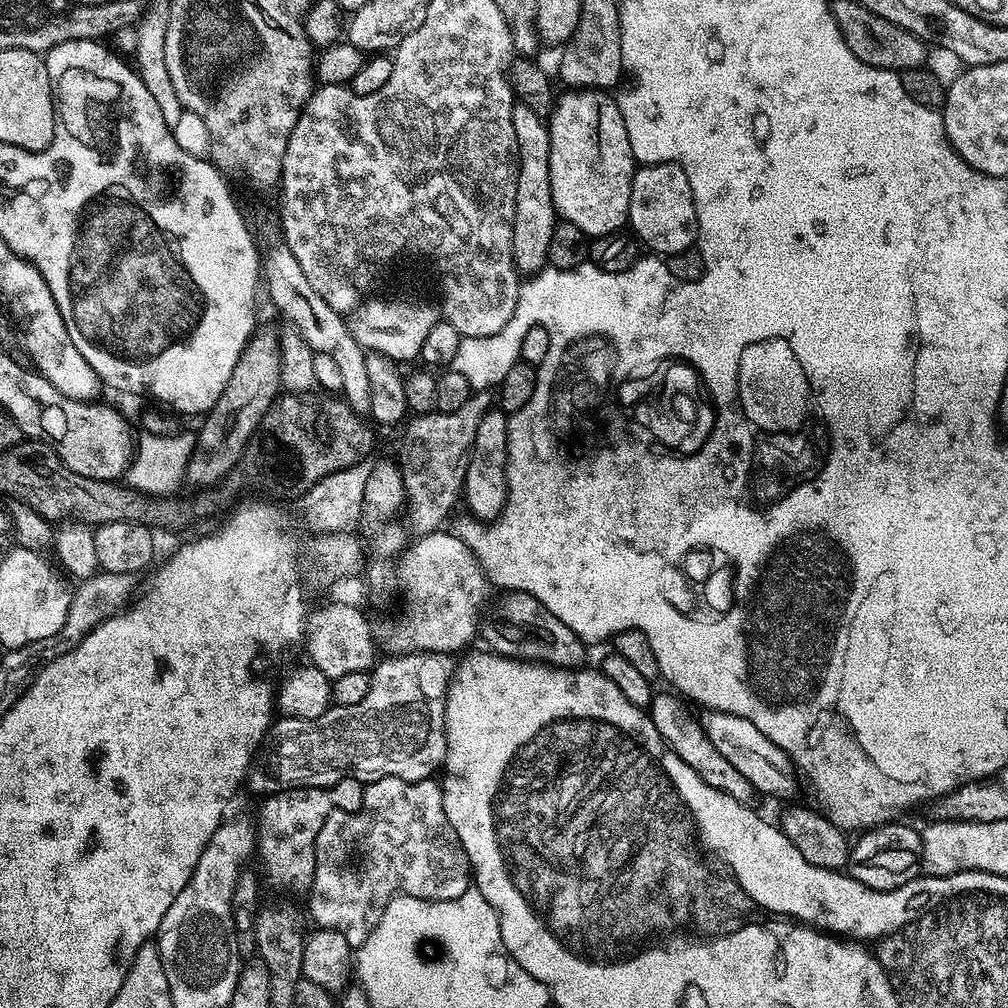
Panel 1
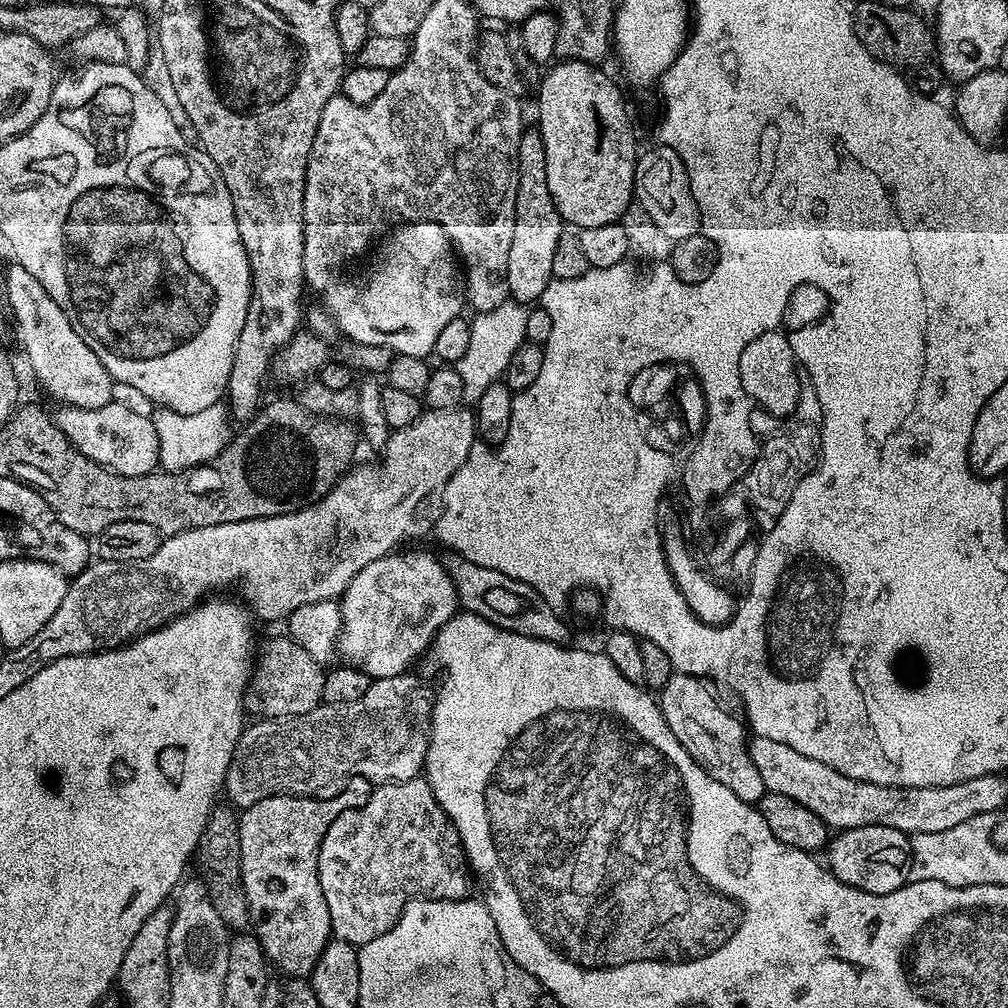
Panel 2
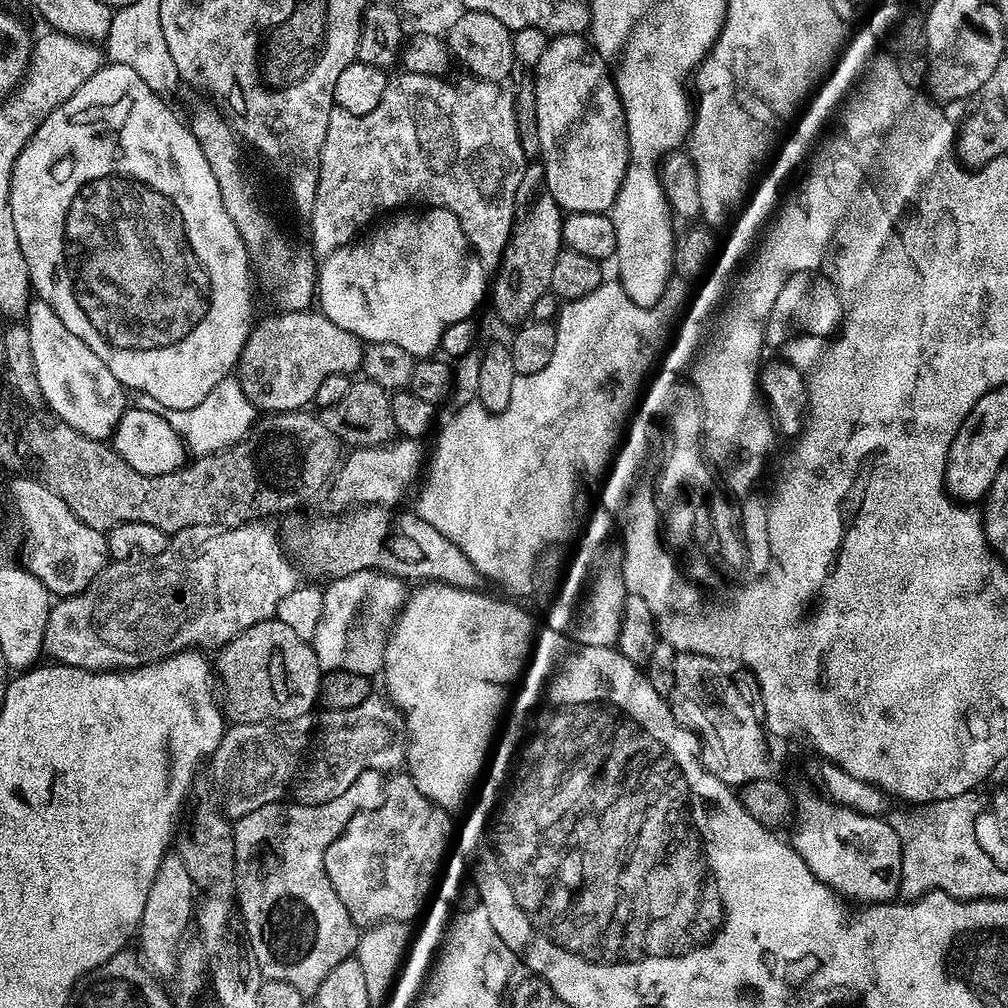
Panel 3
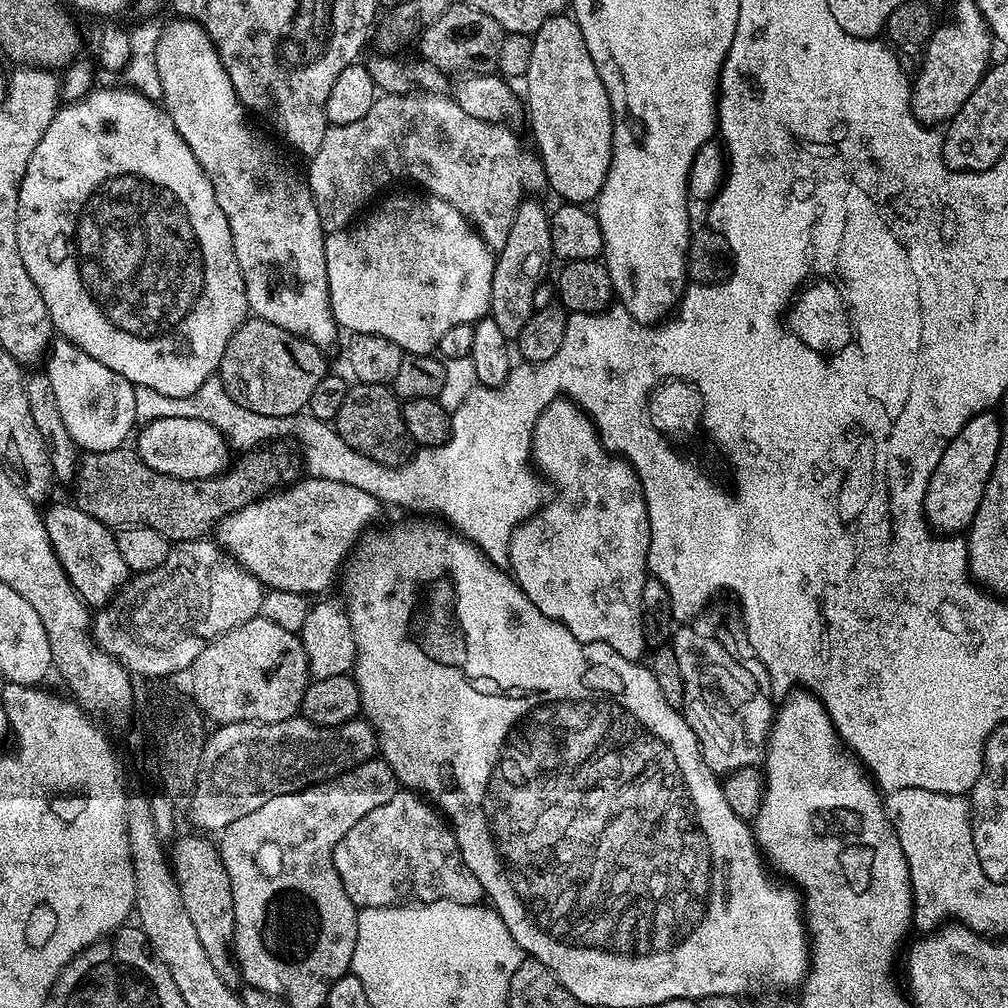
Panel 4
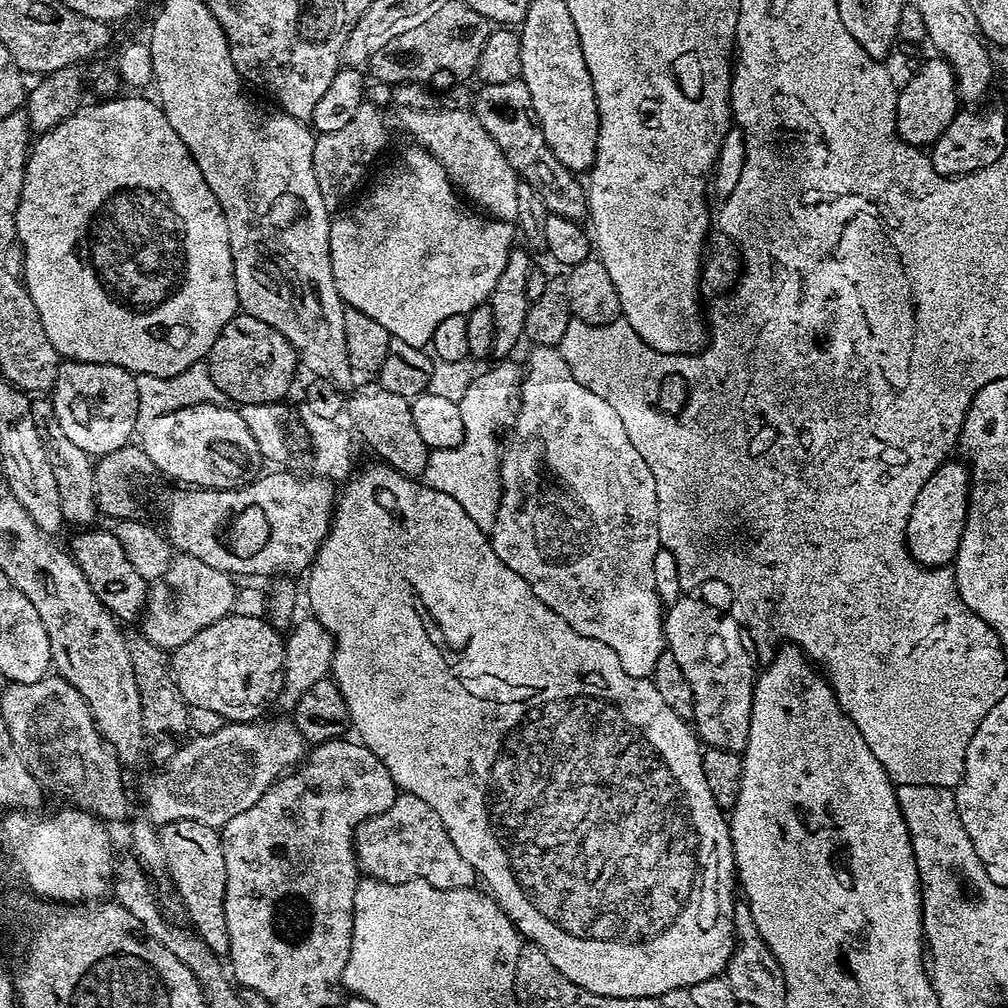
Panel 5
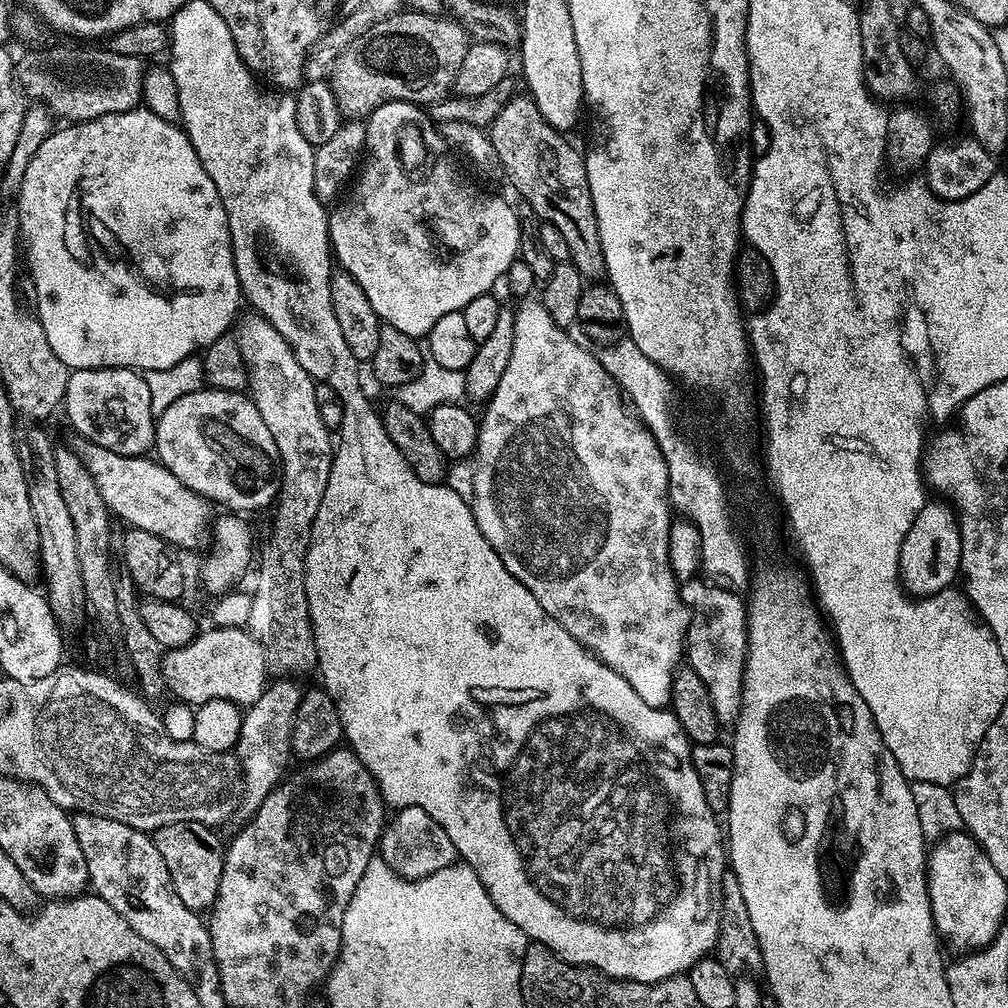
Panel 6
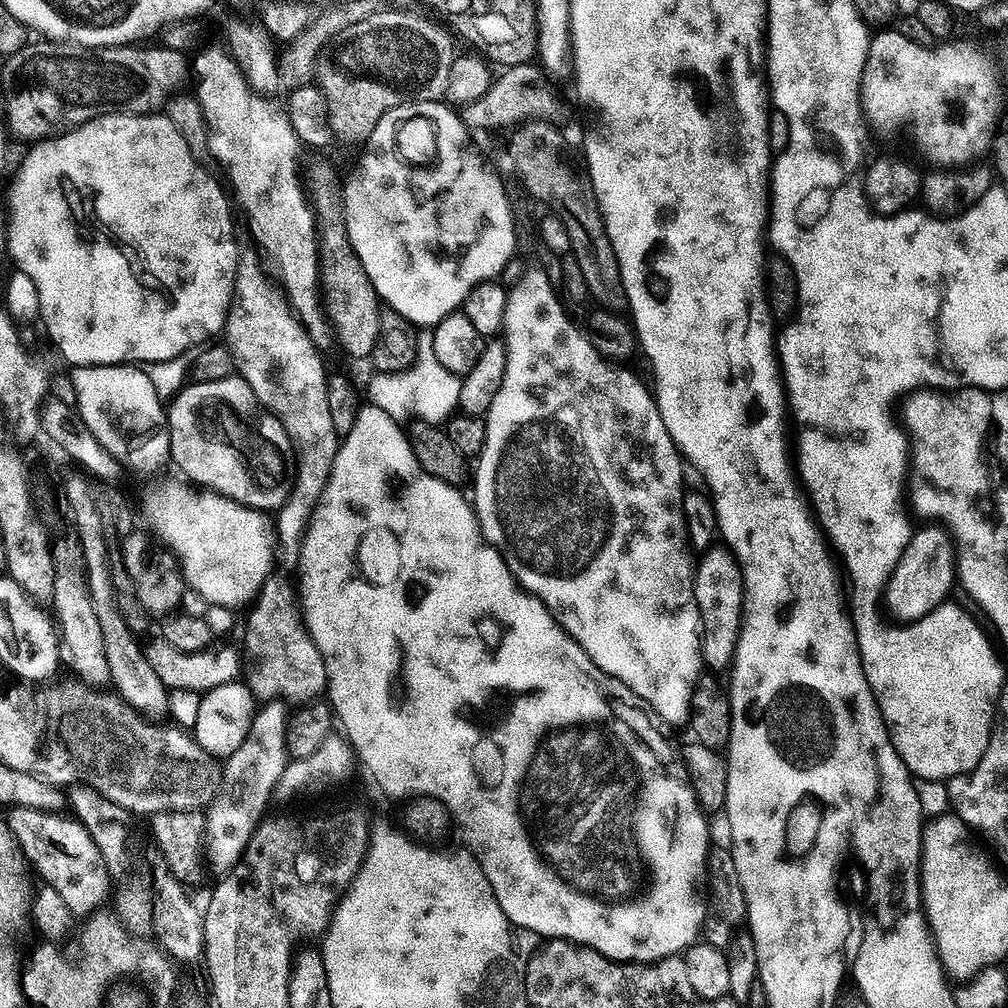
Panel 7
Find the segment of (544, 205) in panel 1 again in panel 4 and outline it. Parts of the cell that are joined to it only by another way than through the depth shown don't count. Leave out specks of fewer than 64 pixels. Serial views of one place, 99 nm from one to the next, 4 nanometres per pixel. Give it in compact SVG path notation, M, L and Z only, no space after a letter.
M536 198L521 199L510 226L510 234L506 234L506 246L502 246L496 256L490 290L490 315L498 325L498 330L502 330L502 334L509 338L519 336L522 326L526 326L532 317L534 290L545 279L544 271L550 261L550 212L539 202Z

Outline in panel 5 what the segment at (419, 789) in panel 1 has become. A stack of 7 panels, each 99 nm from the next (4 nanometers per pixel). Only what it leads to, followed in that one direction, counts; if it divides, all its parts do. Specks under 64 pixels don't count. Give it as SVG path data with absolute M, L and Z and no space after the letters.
M407 794L397 795L394 806L381 816L372 816L366 823L360 825L356 832L356 862L359 871L365 877L373 880L385 880L387 884L406 884L409 880L425 880L435 888L454 890L455 888L470 888L477 883L478 877L470 862L454 850L454 842L446 834L446 826L442 826L442 818L422 802L422 798L414 798Z

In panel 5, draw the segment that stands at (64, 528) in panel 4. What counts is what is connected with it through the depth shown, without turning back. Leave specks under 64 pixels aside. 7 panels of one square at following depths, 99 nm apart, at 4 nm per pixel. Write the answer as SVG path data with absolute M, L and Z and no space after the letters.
M88 526L77 532L80 533L72 540L70 555L82 570L86 582L90 582L90 590L94 590L117 621L139 621L148 602L150 584L134 570L130 558L126 558L126 550L122 550L122 542L118 542L115 531L103 532L100 526Z

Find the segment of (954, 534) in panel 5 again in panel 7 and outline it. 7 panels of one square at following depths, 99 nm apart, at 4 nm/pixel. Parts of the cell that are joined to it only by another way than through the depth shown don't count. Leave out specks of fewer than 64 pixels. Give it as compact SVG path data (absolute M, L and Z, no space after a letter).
M926 526L911 533L907 546L901 551L897 564L889 574L882 593L883 607L894 610L896 620L920 620L930 610L949 599L948 591L954 588L954 552L943 533L928 530Z

